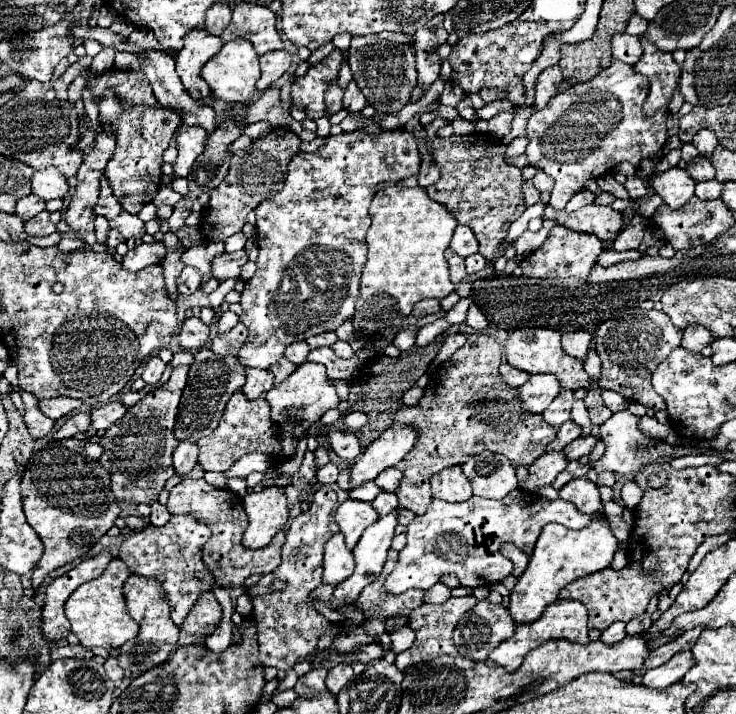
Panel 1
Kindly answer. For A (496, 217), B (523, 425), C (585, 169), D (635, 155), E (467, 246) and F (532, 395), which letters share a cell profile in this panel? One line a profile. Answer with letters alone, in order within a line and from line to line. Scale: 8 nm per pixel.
A
B
C D
E
F

